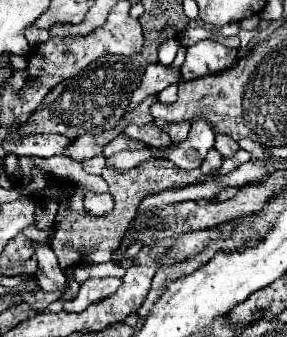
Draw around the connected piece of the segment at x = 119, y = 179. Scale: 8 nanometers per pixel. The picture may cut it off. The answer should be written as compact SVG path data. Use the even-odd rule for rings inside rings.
M152 158L152 160L144 160L142 164L138 164L136 168L128 170L128 172L116 172L106 166L101 176L108 184L108 192L114 198L114 208L108 214L90 216L84 210L84 204L82 204L84 196L80 192L72 194L70 198L66 198L58 204L58 214L56 214L56 222L54 222L54 240L50 242L50 246L62 268L110 262L112 254L120 248L122 234L128 228L126 224L130 224L130 220L136 216L136 210L146 196L158 194L164 190L172 190L172 188L184 188L184 186L198 184L202 172L200 170L192 170L192 172L180 170L176 164L170 164L170 160L154 160Z

